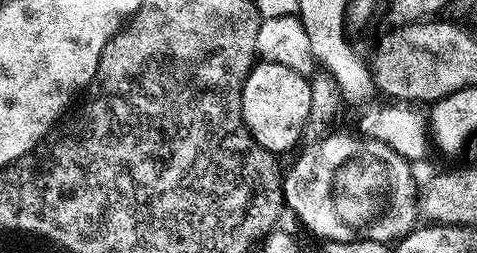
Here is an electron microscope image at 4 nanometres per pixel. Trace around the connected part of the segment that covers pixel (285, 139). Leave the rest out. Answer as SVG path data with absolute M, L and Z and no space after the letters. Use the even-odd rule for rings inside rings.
M258 61L247 80L243 84L241 93L241 115L247 124L249 134L253 137L254 143L272 154L284 155L284 150L289 150L301 138L301 133L306 133L309 125L309 113L311 112L311 84L306 75L294 72L286 68L284 64L274 62Z

